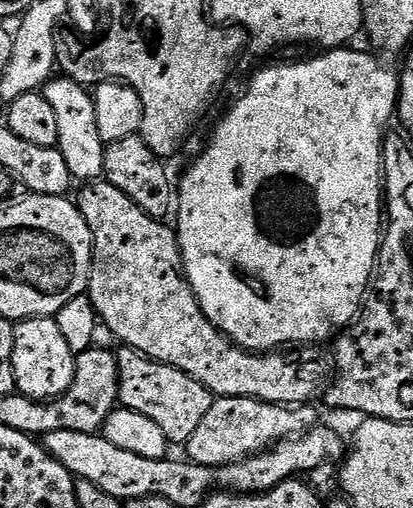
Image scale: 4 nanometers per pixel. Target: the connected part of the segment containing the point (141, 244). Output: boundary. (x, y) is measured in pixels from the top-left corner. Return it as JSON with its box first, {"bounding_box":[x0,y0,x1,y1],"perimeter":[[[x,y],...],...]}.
{"bounding_box":[75,179,331,405],"perimeter":[[[102,179],[86,184],[85,189],[78,197],[75,197],[77,210],[83,215],[83,219],[87,223],[87,227],[93,236],[93,266],[89,272],[89,288],[87,295],[91,299],[91,303],[95,307],[100,324],[105,325],[118,337],[122,342],[122,346],[135,350],[137,353],[149,357],[153,361],[158,361],[164,365],[175,367],[179,371],[183,371],[187,375],[191,375],[191,379],[195,379],[199,383],[203,383],[203,387],[207,387],[214,398],[218,397],[247,397],[249,399],[259,399],[267,403],[275,403],[276,405],[307,405],[316,402],[318,398],[324,394],[325,390],[331,384],[331,369],[328,364],[324,365],[321,361],[301,361],[300,352],[289,351],[284,357],[281,351],[266,351],[262,354],[254,353],[244,349],[242,345],[235,345],[229,340],[225,334],[220,333],[217,328],[210,323],[207,315],[203,315],[203,311],[199,307],[199,303],[195,299],[195,291],[190,287],[188,279],[185,278],[185,264],[181,258],[181,248],[177,242],[176,232],[172,228],[165,226],[164,220],[147,215],[138,205],[131,203],[131,199],[127,199],[127,195],[123,195],[123,191],[119,191],[119,187],[109,184],[108,181]]]}

